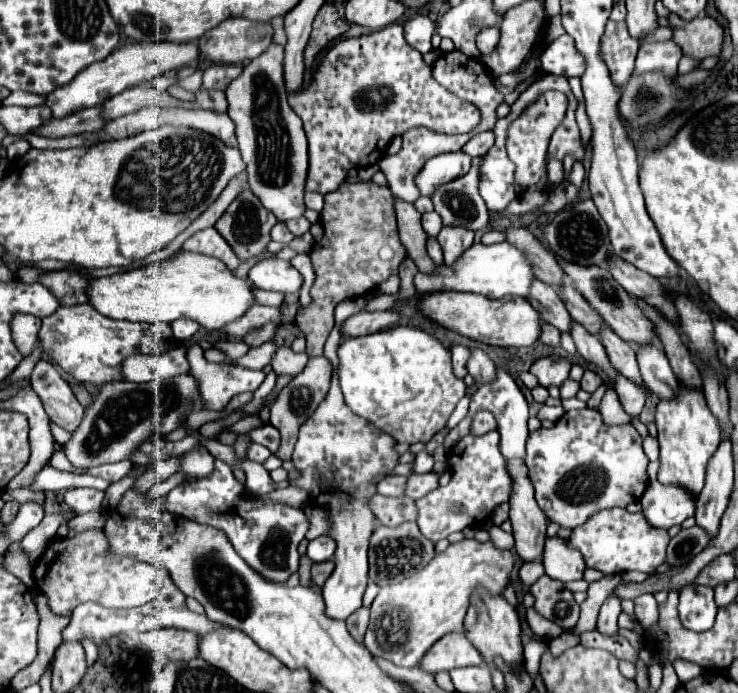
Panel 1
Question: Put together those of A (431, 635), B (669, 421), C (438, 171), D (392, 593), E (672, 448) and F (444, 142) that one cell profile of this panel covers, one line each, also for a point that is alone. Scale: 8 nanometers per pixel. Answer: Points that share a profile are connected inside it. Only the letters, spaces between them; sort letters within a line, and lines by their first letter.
A D
B E
C
F

